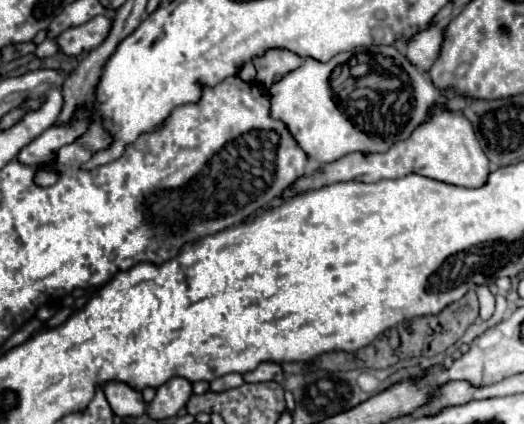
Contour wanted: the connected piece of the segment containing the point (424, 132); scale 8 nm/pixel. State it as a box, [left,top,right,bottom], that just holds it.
[282,108,490,198]

